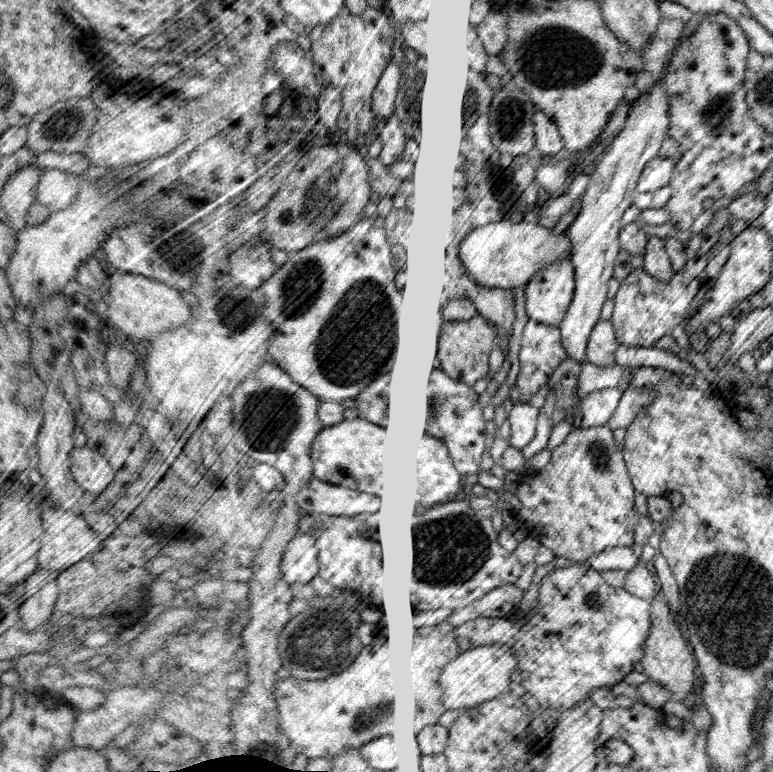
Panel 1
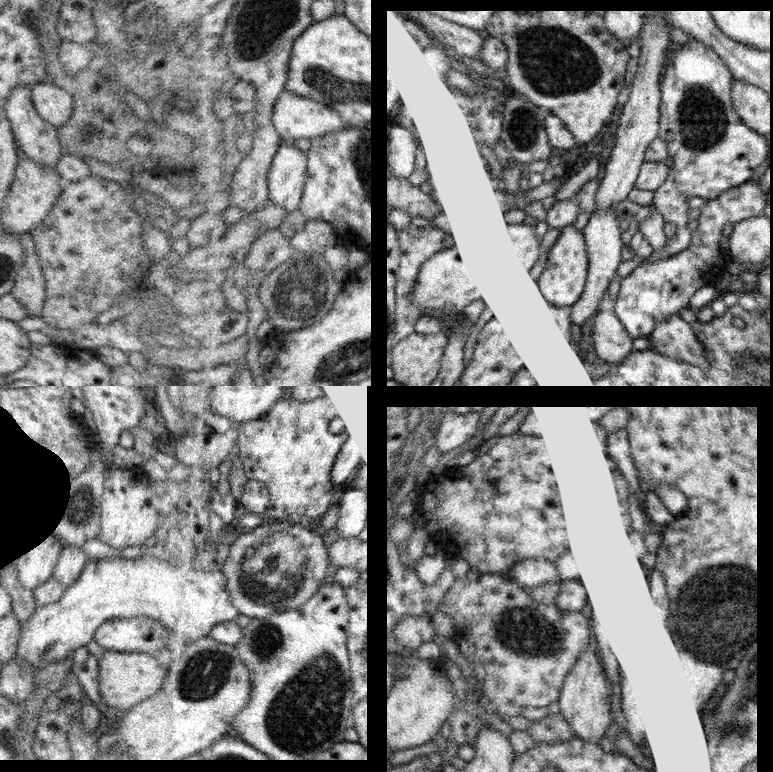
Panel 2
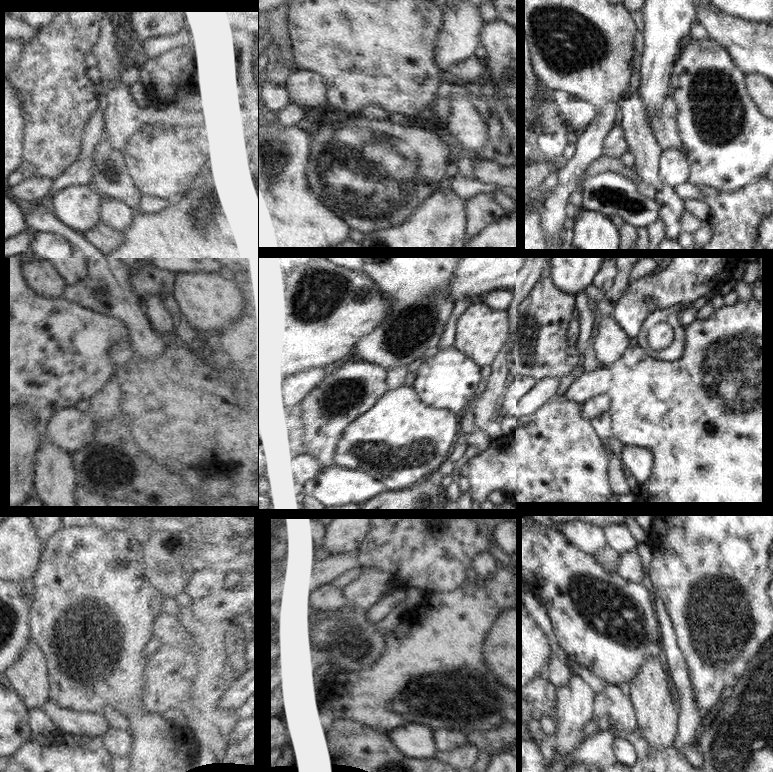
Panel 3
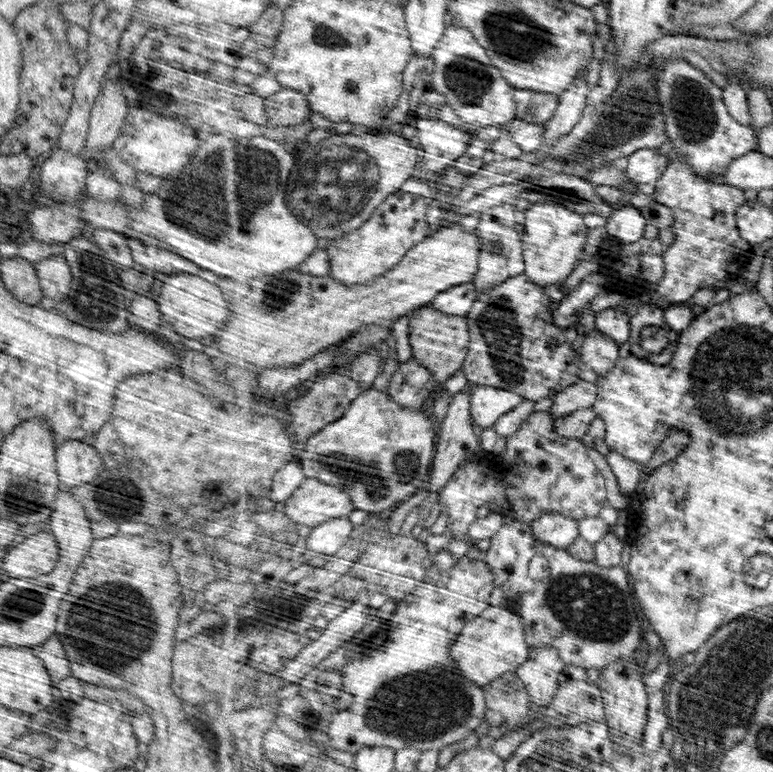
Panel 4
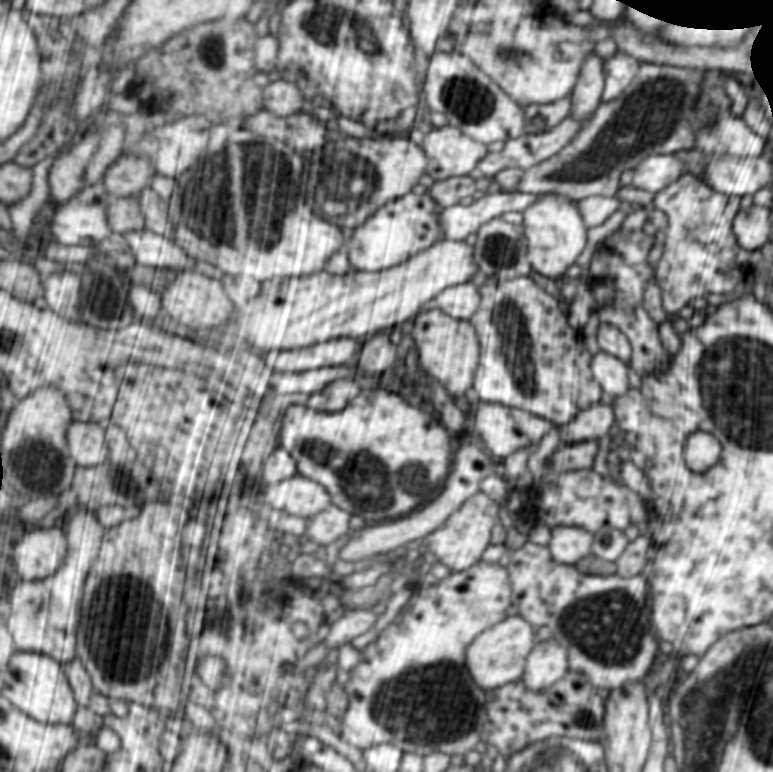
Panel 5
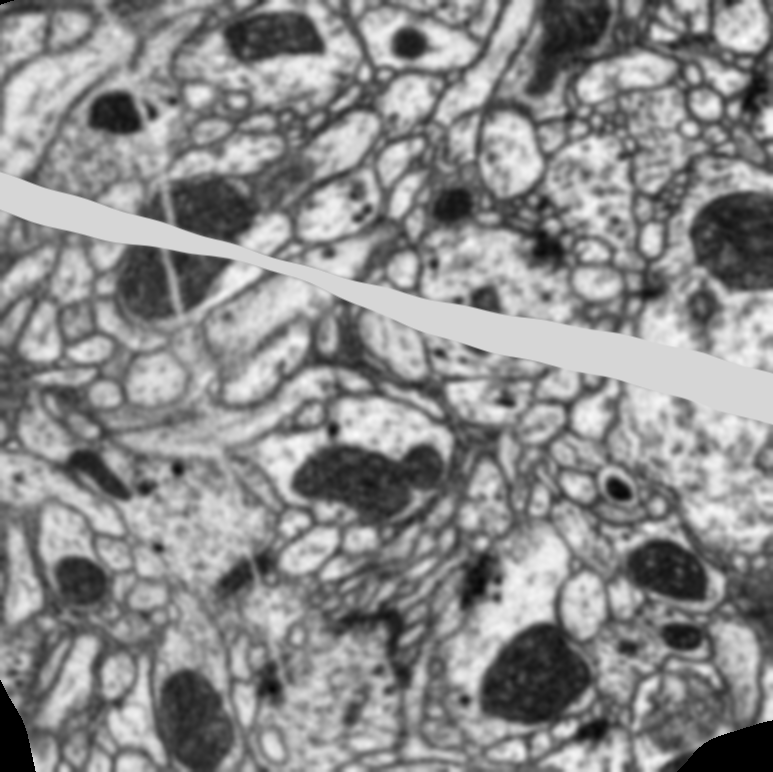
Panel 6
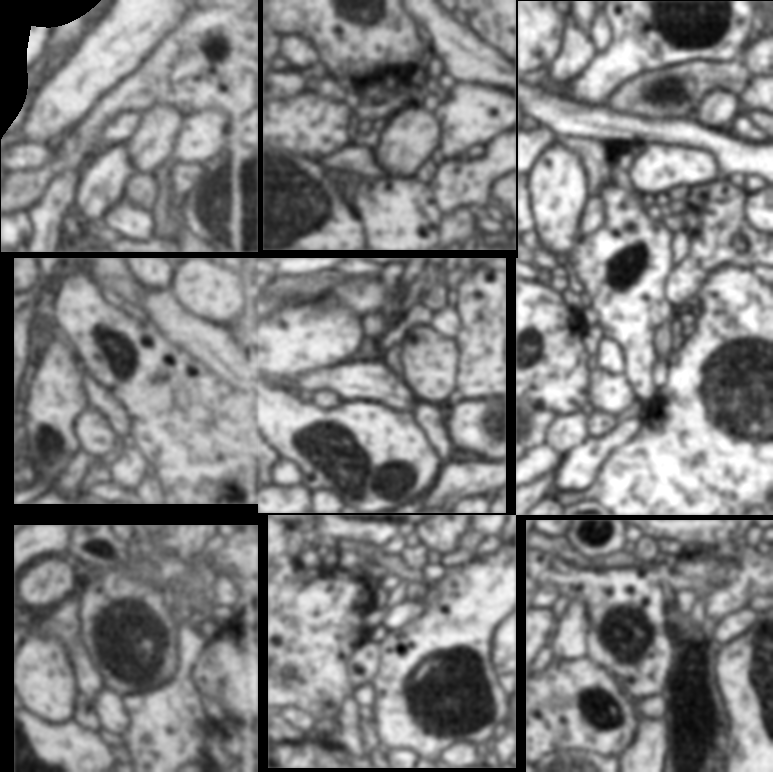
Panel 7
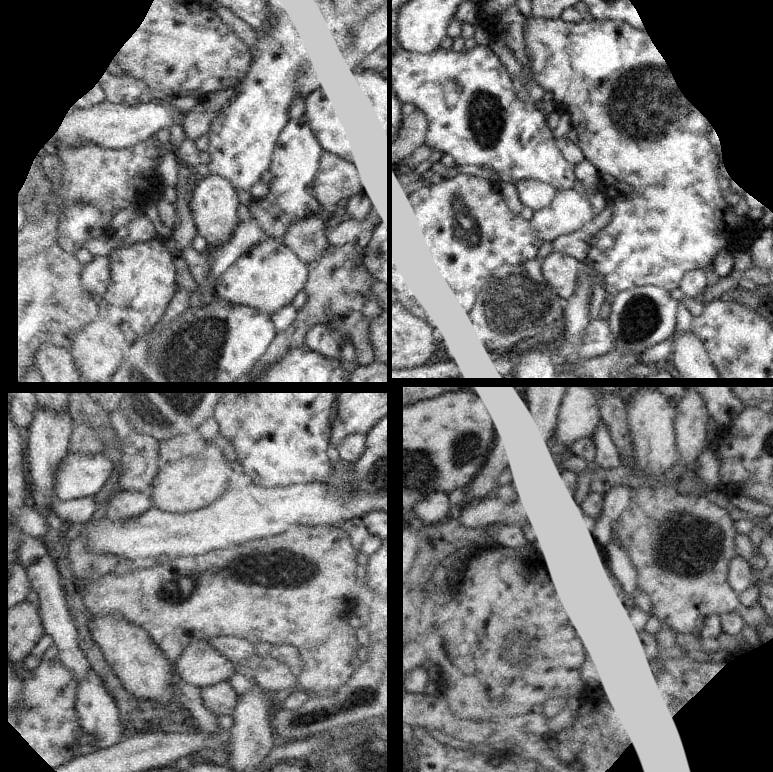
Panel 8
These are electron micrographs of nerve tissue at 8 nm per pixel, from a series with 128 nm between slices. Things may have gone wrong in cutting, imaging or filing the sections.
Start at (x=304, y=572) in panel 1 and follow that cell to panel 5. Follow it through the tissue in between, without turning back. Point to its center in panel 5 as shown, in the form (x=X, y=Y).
(x=325, y=528)

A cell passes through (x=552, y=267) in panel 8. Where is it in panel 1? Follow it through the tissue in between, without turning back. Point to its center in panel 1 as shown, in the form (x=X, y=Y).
(x=600, y=408)

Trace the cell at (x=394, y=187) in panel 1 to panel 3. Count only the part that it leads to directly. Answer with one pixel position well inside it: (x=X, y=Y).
(x=535, y=175)

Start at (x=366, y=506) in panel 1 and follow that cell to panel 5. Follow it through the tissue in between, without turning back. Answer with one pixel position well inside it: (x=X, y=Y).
(x=299, y=496)

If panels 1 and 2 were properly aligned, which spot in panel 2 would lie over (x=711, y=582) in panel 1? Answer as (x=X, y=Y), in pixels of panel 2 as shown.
(x=705, y=588)

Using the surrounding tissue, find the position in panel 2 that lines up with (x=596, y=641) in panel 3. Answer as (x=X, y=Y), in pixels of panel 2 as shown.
(x=522, y=672)

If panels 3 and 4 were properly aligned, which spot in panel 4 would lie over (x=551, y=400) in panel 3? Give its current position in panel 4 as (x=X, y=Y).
(x=539, y=412)

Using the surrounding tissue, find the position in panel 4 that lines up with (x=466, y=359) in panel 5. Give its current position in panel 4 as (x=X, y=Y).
(x=454, y=354)

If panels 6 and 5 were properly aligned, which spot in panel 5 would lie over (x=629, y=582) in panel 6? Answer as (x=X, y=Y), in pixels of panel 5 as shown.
(x=563, y=637)

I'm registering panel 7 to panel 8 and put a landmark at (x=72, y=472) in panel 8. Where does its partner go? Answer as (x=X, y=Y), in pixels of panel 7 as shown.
(x=123, y=198)

